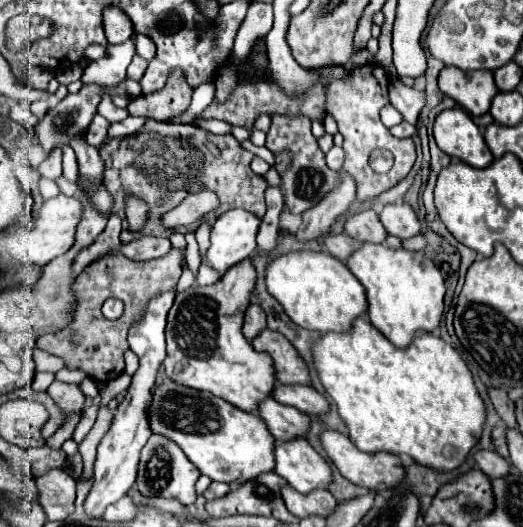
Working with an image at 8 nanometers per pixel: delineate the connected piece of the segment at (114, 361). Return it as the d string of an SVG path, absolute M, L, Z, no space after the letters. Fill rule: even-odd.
M170 248L166 256L146 262L132 262L128 258L120 258L120 254L108 254L108 258L96 260L96 264L88 266L72 284L72 292L76 296L72 322L58 332L40 336L36 346L46 352L56 352L54 356L62 358L66 368L84 370L88 376L96 378L96 382L108 382L120 376L124 372L122 356L128 348L128 326L132 326L136 318L140 318L140 312L146 306L148 298L152 298L152 294L176 286L180 278L182 252L182 248ZM108 298L118 298L124 302L124 314L118 320L108 320L100 312L100 306Z

